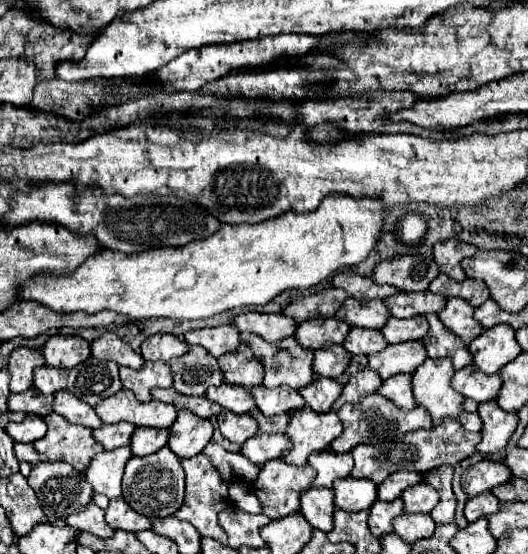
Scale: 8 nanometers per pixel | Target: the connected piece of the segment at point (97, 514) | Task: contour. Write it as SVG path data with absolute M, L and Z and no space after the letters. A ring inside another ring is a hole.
M92 502L88 506L84 506L82 510L72 512L66 518L66 524L76 528L76 530L88 530L100 538L110 538L114 534L114 530L104 520L104 510Z

